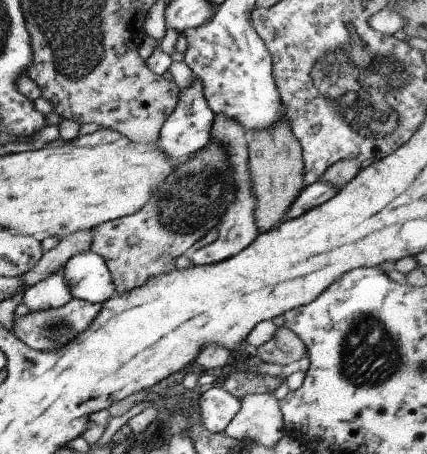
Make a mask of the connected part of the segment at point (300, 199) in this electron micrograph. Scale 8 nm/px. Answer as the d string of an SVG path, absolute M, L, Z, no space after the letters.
M318 179L316 182L305 185L298 196L294 198L294 202L290 204L283 221L290 220L308 212L311 208L315 206L320 206L323 202L326 202L328 198L336 194L336 188L332 188L330 184L324 184L322 180Z

